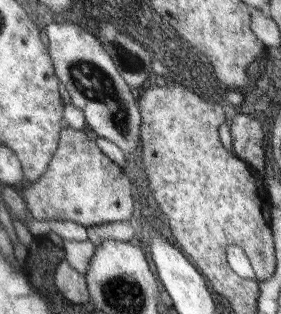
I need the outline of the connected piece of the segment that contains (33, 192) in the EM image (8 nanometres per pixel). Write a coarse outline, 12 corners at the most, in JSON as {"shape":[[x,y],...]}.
{"shape":[[62,128],[32,218],[129,222],[132,179],[83,130]]}

